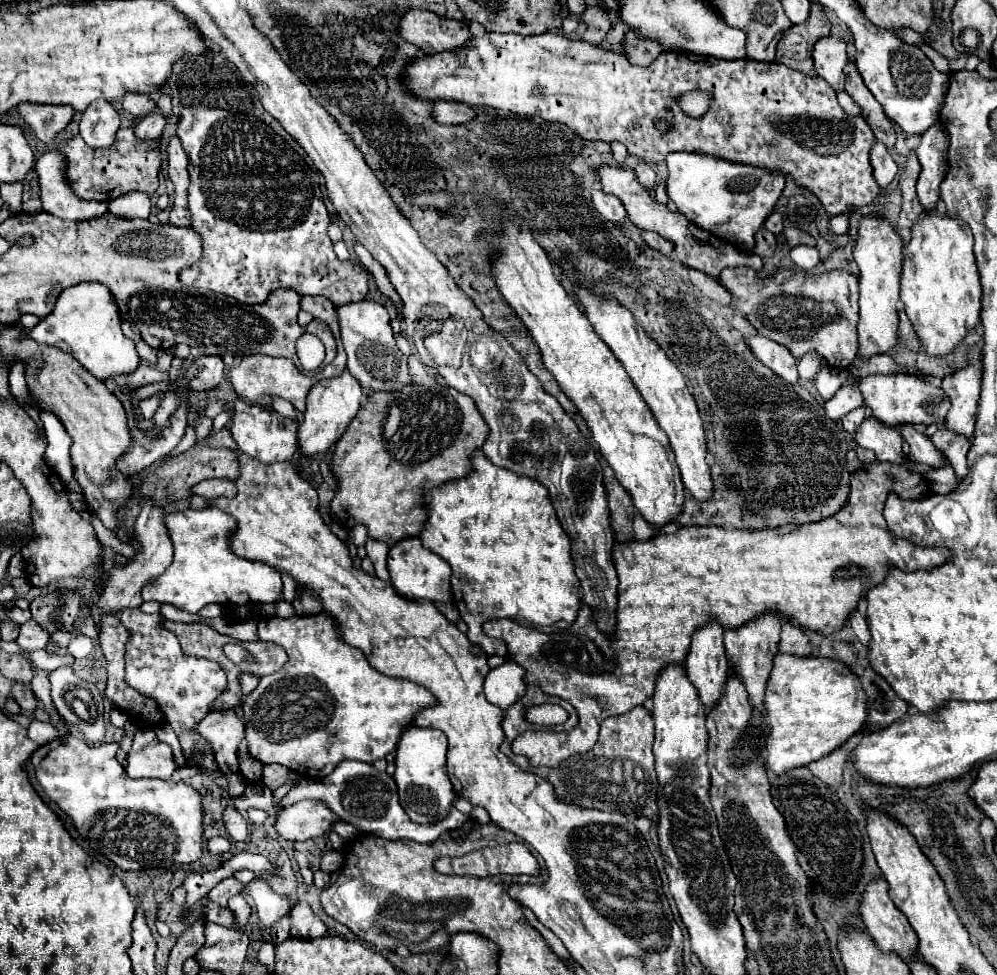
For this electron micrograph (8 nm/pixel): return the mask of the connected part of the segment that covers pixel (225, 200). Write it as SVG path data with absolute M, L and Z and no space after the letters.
M183 108L181 118L179 118L179 126L177 126L177 136L189 156L189 174L191 174L191 184L189 184L189 210L191 210L191 218L193 218L193 228L195 232L203 238L203 258L195 264L189 266L181 272L181 280L185 286L189 288L205 288L205 290L213 290L217 294L223 296L231 296L243 304L261 304L263 300L267 300L267 294L271 290L277 288L291 288L297 294L305 296L325 296L327 300L331 300L335 306L343 306L349 302L359 302L367 296L367 280L369 274L363 270L363 266L345 260L341 262L335 252L333 252L333 242L327 236L327 228L331 224L331 216L325 208L323 202L323 194L321 194L321 186L319 186L319 174L309 168L305 164L305 160L279 136L275 134L271 128L265 126L265 122L245 116L245 114L231 114L227 110L213 110L213 108Z

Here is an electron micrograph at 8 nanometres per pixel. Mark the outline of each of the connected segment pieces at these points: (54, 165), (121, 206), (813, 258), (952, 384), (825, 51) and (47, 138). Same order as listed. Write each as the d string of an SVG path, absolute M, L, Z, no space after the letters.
M51 150L37 160L35 170L39 174L43 210L65 220L103 216L107 212L107 202L87 202L77 198L71 190L71 184L67 182L65 166L65 156L59 154L59 150Z
M129 192L109 202L109 212L121 218L147 218L151 198L147 192Z
M801 244L801 246L795 246L795 248L791 250L791 260L793 260L801 270L811 270L811 268L815 268L815 266L819 264L821 258L819 258L817 248Z
M973 346L969 352L969 364L955 374L943 378L943 392L951 400L945 428L955 430L967 438L973 438L975 414L981 390L981 346Z
M827 36L815 44L815 50L813 50L815 70L821 78L825 78L829 82L829 86L835 92L843 90L843 84L845 84L843 66L847 64L847 60L849 60L849 56L845 50L845 42L841 38Z
M21 104L21 118L33 128L43 144L53 144L57 134L71 122L75 110L71 106L51 106L51 104Z

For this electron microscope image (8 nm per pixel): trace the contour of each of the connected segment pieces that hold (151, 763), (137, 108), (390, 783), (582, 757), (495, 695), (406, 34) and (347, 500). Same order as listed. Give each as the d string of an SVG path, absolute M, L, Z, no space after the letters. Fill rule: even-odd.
M141 728L135 734L133 746L127 758L129 778L171 778L175 770L173 750L169 744L157 740L151 728Z
M127 92L127 94L123 94L121 106L123 106L125 112L129 112L135 118L143 118L151 110L155 110L153 100L149 96L145 96L145 94L139 94L139 92Z
M339 762L339 766L327 778L321 778L321 780L301 778L295 784L295 788L291 788L289 794L285 796L283 806L297 804L301 800L323 800L341 820L357 826L359 830L363 830L367 834L375 834L375 836L381 836L387 840L407 838L413 842L433 842L445 830L459 828L471 820L469 814L461 814L459 810L451 808L449 816L443 818L441 822L437 822L435 826L413 824L399 804L395 780L391 776L387 776L387 772L379 772L371 764L363 764L363 762Z
M645 706L633 708L621 716L601 722L597 744L585 752L567 758L557 768L539 768L537 776L551 780L559 798L583 808L599 808L605 812L621 812L631 822L637 818L657 816L657 788L653 762L653 718Z
M507 660L503 666L491 670L485 678L485 696L491 704L507 710L525 694L523 682L525 670L517 664Z
M411 8L401 14L397 24L397 34L421 48L425 54L437 54L443 50L455 50L471 38L467 24L459 20L441 18L429 10Z
M413 384L397 394L375 392L361 406L357 416L347 426L345 434L337 442L331 470L339 480L339 494L331 502L331 512L337 516L341 526L351 530L363 524L371 538L383 540L393 546L399 538L419 536L427 512L425 512L425 492L411 488L437 488L445 482L465 478L471 474L471 454L483 446L489 436L489 428L481 414L475 410L475 402L465 394L455 392L449 386L421 386Z

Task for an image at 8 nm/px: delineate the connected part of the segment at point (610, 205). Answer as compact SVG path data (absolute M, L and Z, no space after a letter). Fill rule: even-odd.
M599 190L599 192L593 192L591 200L593 200L593 206L597 208L597 212L611 224L621 222L621 218L627 216L627 212L623 210L623 204L619 202L619 198L615 198L611 194L603 194Z

